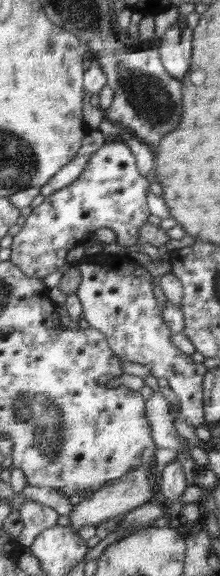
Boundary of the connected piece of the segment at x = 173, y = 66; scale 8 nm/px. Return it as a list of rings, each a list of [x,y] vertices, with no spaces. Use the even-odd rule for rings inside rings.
[[[174,23],[160,40],[159,52],[163,67],[178,80],[182,80],[190,68],[190,54],[194,46],[194,30],[187,25]]]

